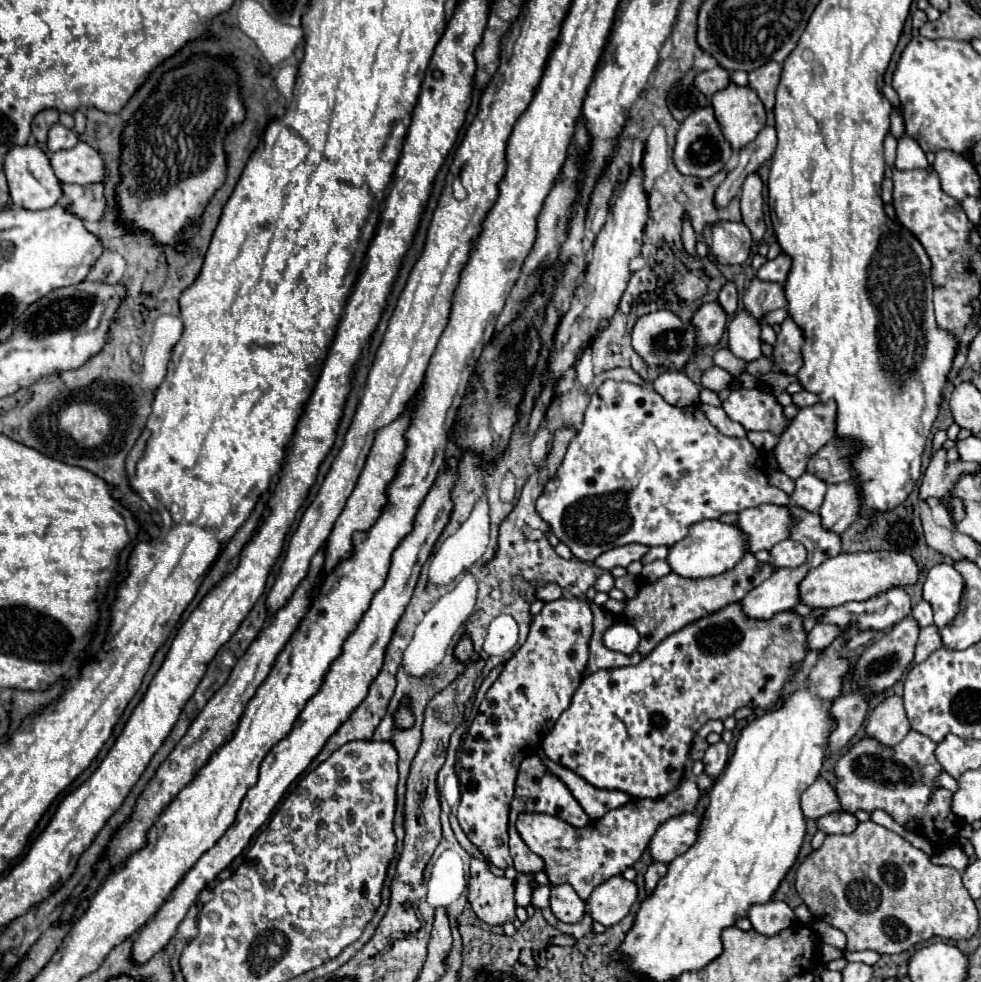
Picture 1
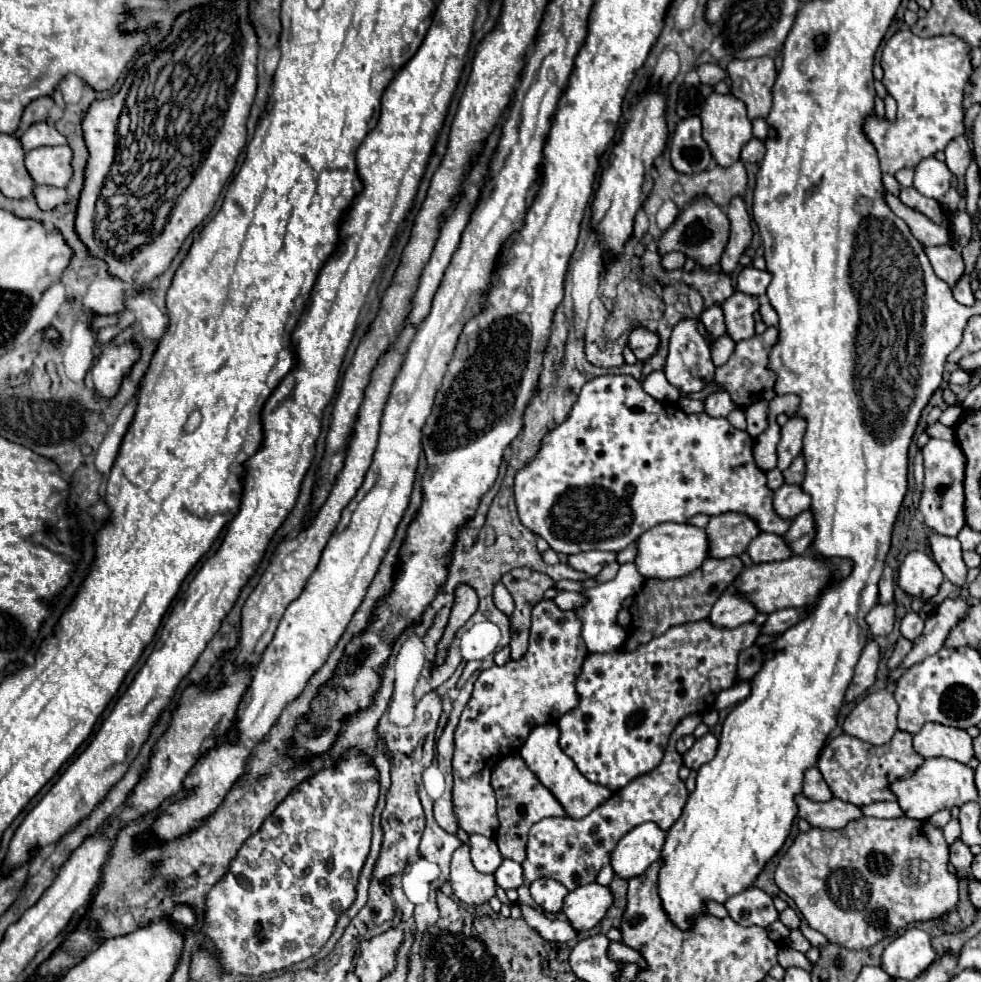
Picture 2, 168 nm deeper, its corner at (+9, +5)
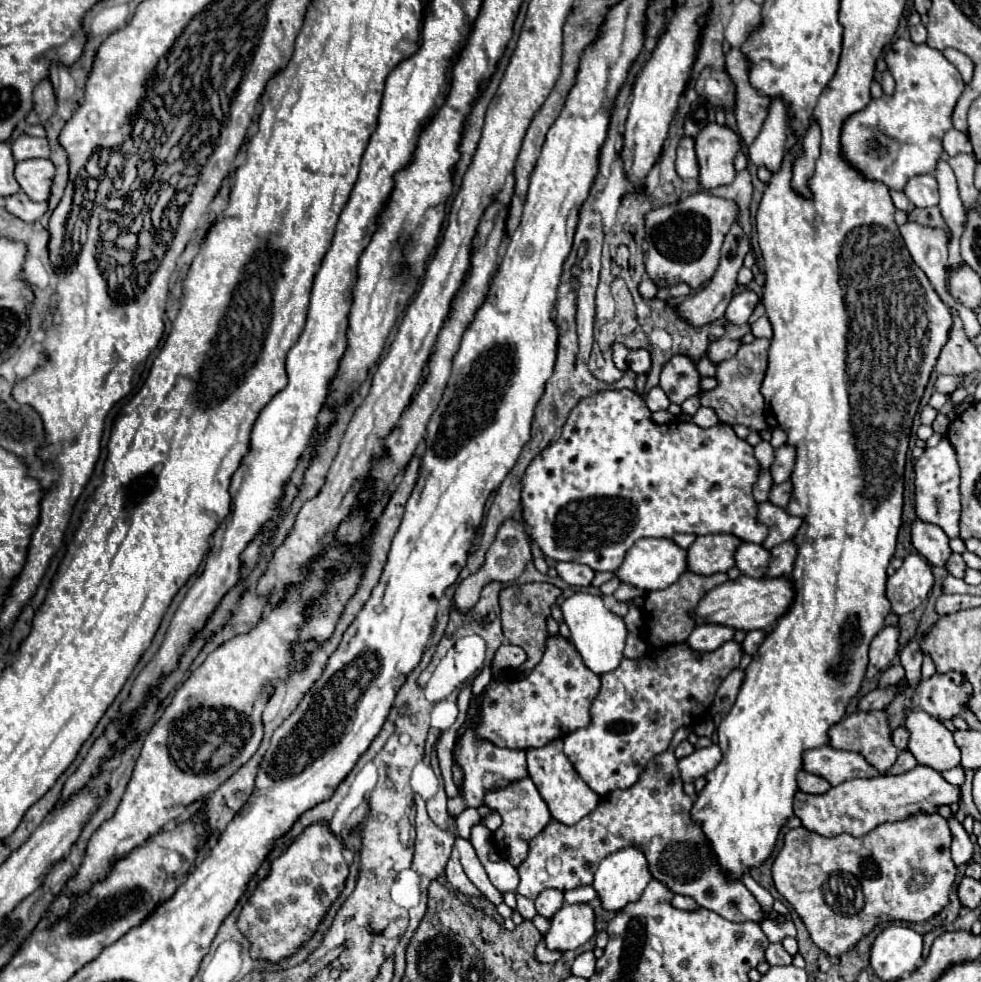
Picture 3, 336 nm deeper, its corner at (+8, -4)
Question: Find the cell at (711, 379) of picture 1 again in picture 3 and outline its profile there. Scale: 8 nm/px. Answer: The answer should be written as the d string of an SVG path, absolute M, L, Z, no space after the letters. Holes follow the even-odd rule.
M754 339L750 345L742 345L732 359L718 365L718 385L712 391L702 393L700 401L704 407L712 407L722 423L740 423L752 431L762 431L768 427L764 419L764 397L760 393L760 385L768 365L768 347L770 339Z

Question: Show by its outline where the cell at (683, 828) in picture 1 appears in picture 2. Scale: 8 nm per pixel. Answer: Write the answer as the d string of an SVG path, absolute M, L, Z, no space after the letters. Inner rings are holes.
M645 822L627 832L611 850L611 868L615 876L621 880L641 876L653 862L661 858L663 842L665 832L653 822Z

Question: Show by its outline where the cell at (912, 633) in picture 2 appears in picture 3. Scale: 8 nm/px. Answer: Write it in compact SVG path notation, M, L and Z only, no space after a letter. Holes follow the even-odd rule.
M912 637L908 641L908 645L900 651L900 663L906 669L910 687L916 687L916 683L920 681L920 667L922 667L922 651L920 651L918 637Z

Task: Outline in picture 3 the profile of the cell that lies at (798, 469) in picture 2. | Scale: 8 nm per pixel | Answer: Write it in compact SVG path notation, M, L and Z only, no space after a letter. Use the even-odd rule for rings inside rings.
M784 481L784 483L772 487L772 491L770 491L770 503L778 505L778 507L786 507L786 503L790 501L790 495L792 495L792 483Z

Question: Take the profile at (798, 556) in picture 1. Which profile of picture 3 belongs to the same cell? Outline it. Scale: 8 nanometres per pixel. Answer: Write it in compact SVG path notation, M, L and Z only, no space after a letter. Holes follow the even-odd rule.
M742 543L734 555L736 567L750 577L764 577L770 565L770 551L756 543Z

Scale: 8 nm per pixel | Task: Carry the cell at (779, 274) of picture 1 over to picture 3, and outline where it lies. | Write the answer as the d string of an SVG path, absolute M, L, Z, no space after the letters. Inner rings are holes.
M744 289L740 291L738 295L732 297L728 309L726 309L726 319L730 323L736 323L736 325L744 325L748 321L748 317L752 315L752 311L756 309L756 305L760 303L760 297L750 291L750 289Z

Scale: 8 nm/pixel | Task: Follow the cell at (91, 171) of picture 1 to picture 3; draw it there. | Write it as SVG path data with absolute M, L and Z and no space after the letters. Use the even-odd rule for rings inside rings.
M26 159L16 163L14 177L32 201L46 201L50 197L54 171L56 167L50 159Z

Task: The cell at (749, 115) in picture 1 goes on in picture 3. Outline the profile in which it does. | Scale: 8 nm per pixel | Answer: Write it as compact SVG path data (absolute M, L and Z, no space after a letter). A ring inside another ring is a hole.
M708 123L696 135L696 155L700 165L698 183L706 189L728 185L736 177L734 159L742 149L742 141L728 125Z

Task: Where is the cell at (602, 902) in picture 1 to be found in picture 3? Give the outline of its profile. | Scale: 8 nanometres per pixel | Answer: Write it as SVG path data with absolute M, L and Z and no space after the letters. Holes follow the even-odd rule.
M588 903L564 905L550 921L550 929L546 933L548 949L576 949L590 941L596 933L594 927L594 909Z

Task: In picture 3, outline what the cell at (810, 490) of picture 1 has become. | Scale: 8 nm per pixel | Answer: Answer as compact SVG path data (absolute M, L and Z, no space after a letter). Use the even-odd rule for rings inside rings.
M760 503L758 509L758 521L768 525L770 533L762 547L772 549L774 545L780 545L788 539L792 539L798 533L798 527L802 525L802 519L796 515L790 515L784 507L774 507L772 503Z

